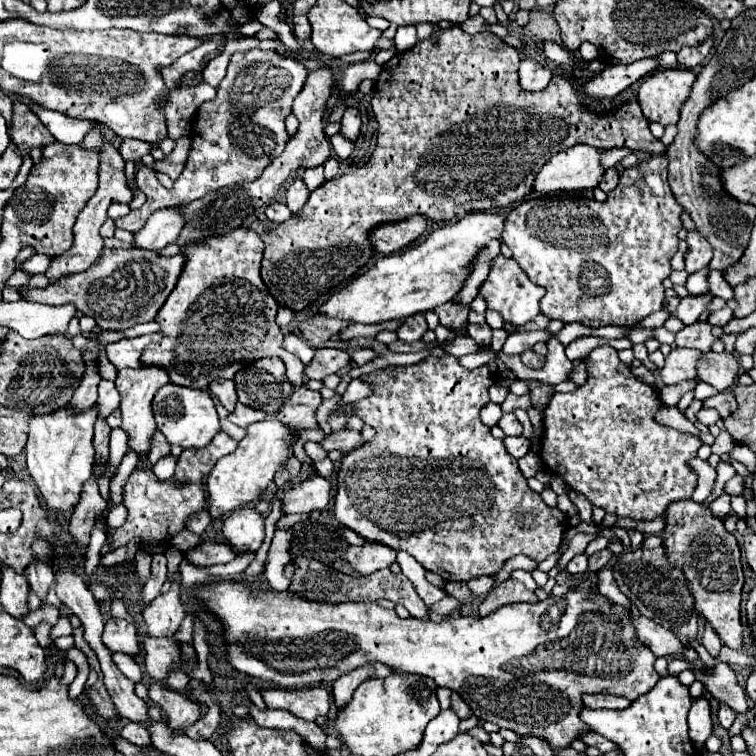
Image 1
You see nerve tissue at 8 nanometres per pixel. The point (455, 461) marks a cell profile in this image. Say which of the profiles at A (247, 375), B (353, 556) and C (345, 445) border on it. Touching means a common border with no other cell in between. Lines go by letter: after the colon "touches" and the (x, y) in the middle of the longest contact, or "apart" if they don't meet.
A: apart
B: touches (381, 544)
C: touches (354, 448)

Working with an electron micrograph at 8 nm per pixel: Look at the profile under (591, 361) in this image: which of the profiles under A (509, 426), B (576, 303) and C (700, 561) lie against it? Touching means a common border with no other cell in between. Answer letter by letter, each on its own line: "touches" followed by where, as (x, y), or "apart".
A: apart
B: apart
C: touches (675, 501)

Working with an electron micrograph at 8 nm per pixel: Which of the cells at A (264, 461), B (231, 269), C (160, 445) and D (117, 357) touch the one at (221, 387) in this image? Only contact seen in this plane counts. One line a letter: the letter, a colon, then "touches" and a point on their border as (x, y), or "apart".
A: apart
B: touches (220, 378)
C: apart
D: apart

